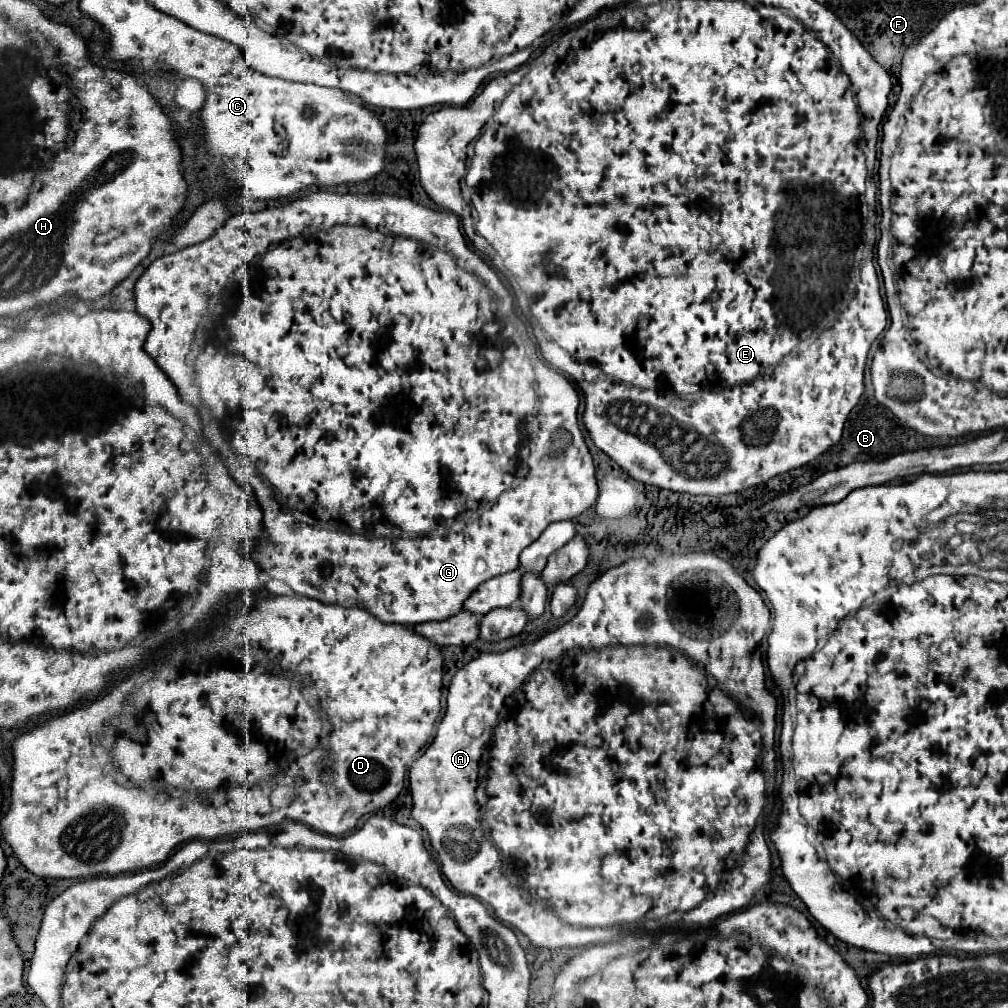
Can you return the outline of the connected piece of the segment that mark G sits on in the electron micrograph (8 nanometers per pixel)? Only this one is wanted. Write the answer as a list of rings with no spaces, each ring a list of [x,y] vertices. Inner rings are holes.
[[[318,191],[282,207],[264,209],[260,213],[234,215],[204,243],[180,249],[172,255],[158,257],[136,283],[134,289],[136,311],[152,323],[152,331],[148,333],[144,345],[146,353],[176,383],[184,401],[200,405],[198,385],[194,383],[194,367],[188,365],[186,357],[194,343],[198,321],[208,313],[208,299],[212,295],[218,295],[234,277],[234,273],[244,263],[252,261],[256,255],[260,255],[258,257],[260,279],[264,281],[266,277],[268,291],[238,291],[236,295],[238,301],[234,311],[226,313],[224,317],[230,343],[222,345],[218,343],[218,347],[212,347],[212,351],[208,347],[208,351],[202,353],[196,361],[196,377],[200,383],[200,395],[206,405],[222,401],[224,407],[232,413],[232,417],[238,417],[238,427],[232,435],[232,445],[242,457],[236,455],[236,451],[232,451],[232,445],[226,439],[210,439],[210,441],[224,455],[230,475],[240,485],[246,483],[254,489],[256,499],[264,511],[264,527],[270,539],[268,543],[256,547],[254,559],[268,577],[280,579],[286,585],[290,585],[292,591],[310,599],[318,599],[322,603],[338,603],[344,607],[362,605],[366,611],[370,611],[376,619],[384,623],[418,625],[426,621],[442,621],[456,615],[462,609],[464,599],[472,595],[472,591],[480,583],[496,575],[514,571],[518,567],[518,555],[522,553],[522,549],[534,543],[550,523],[574,519],[578,517],[578,513],[582,513],[596,501],[598,495],[596,469],[592,463],[592,455],[584,443],[584,435],[578,427],[578,415],[576,415],[580,401],[578,391],[563,374],[544,365],[536,357],[536,353],[528,349],[528,355],[534,363],[532,367],[530,359],[524,353],[524,347],[520,347],[518,334],[526,332],[524,328],[527,327],[516,311],[513,294],[506,284],[498,279],[498,274],[470,248],[461,231],[458,217],[450,211],[428,209],[406,197],[356,195],[356,193],[336,195]],[[522,444],[526,444],[524,448],[529,450],[529,456],[526,463],[521,459],[518,467],[516,461]],[[244,457],[250,461],[250,467],[244,465]],[[260,475],[282,495],[294,493],[296,497],[300,497],[302,509],[308,511],[318,521],[304,523],[296,519],[294,513],[290,513],[280,505],[274,489]]]

